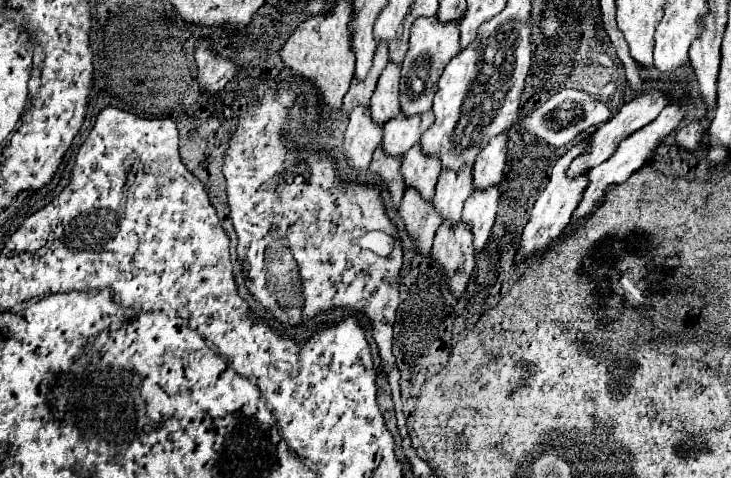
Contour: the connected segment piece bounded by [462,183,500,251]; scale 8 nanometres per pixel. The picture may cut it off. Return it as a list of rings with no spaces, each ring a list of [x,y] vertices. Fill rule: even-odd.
[[[496,183],[488,189],[474,189],[474,193],[464,203],[462,217],[466,223],[472,225],[474,247],[478,251],[486,245],[490,237],[490,229],[494,225],[494,217],[498,209],[498,197],[500,193],[498,193],[498,183]]]

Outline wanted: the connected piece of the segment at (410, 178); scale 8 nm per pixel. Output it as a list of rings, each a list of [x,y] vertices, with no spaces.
[[[420,143],[412,145],[412,149],[408,149],[408,153],[404,153],[402,177],[404,177],[406,185],[420,191],[420,195],[424,199],[432,199],[440,169],[442,169],[440,157],[424,153]]]

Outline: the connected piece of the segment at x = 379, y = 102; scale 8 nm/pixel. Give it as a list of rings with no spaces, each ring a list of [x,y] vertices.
[[[388,61],[384,73],[376,83],[376,91],[372,93],[372,101],[370,101],[372,119],[378,125],[384,125],[388,119],[400,113],[398,87],[400,87],[400,65],[392,65],[392,61]]]

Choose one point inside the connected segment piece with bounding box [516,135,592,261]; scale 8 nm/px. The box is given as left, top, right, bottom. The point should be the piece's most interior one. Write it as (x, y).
(555, 206)

